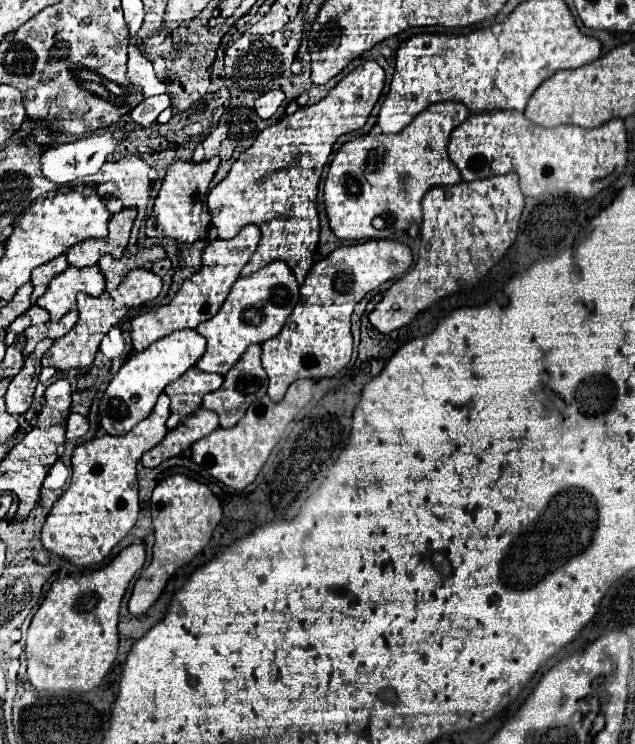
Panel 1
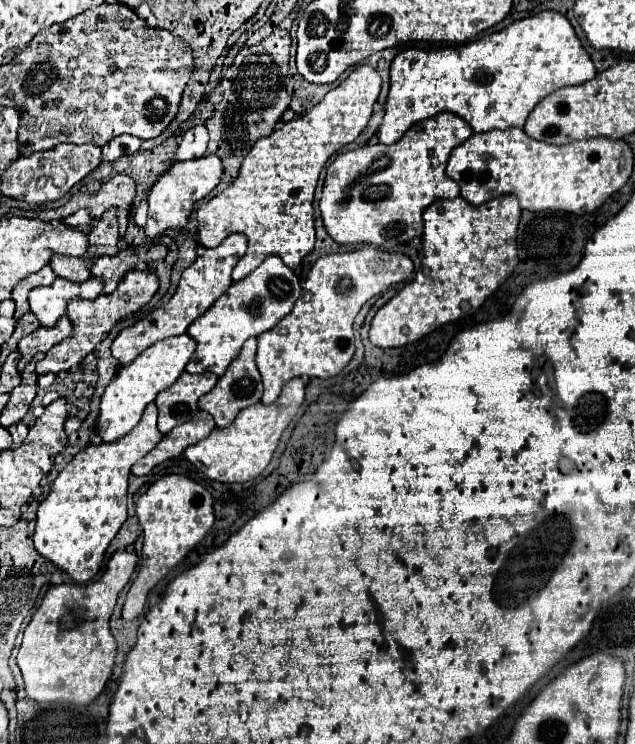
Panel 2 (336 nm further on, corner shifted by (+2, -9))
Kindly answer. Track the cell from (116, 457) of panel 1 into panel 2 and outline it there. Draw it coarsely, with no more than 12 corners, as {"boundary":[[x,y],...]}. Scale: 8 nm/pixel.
{"boundary":[[150,403],[88,445],[38,507],[34,547],[76,583],[126,521],[134,463],[162,439]]}

